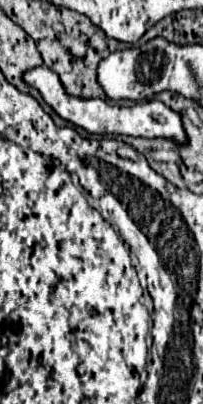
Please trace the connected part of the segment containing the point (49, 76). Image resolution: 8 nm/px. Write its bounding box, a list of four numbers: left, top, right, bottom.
[23,66,185,144]

